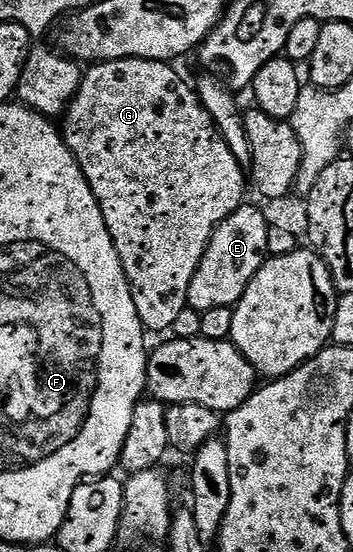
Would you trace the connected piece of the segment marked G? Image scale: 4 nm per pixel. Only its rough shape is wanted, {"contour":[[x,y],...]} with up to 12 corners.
{"contour":[[162,60],[84,71],[63,140],[148,333],[249,180]]}

